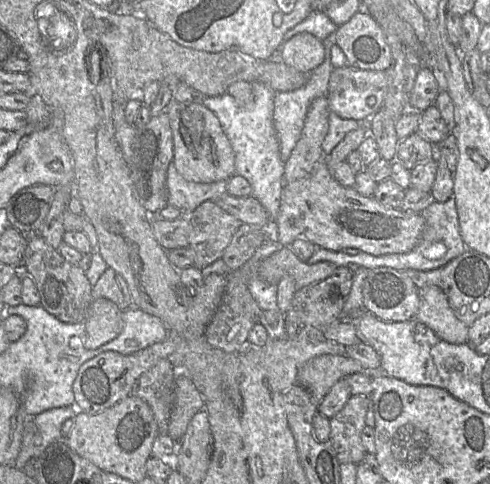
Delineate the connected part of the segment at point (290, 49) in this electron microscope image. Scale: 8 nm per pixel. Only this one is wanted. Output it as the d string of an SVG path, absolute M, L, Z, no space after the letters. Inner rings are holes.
M302 32L282 43L279 60L304 73L310 73L325 58L323 41L308 32Z

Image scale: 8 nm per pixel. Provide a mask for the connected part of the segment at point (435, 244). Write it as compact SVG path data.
M452 195L445 202L433 201L420 213L424 219L424 228L417 245L407 253L393 253L375 256L360 252L351 255L344 251L331 251L325 248L317 248L315 253L306 261L307 264L328 261L334 263L337 267L348 265L359 265L367 269L377 267L389 267L397 271L406 269L413 270L433 270L437 269L465 251L465 244L460 235L458 214L455 205L455 199Z

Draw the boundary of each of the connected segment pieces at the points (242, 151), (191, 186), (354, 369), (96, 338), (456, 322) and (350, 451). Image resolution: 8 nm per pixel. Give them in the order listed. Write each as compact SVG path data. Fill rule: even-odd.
M253 82L254 99L245 107L237 105L229 94L205 97L202 104L219 119L223 131L230 141L235 157L235 174L247 179L252 195L265 208L273 226L281 204L285 162L280 159L279 140L273 124L274 98L277 92L263 83Z
M171 162L167 170L166 186L168 205L176 207L182 213L194 211L201 203L216 199L227 192L228 181L197 183L185 180Z
M324 354L306 361L299 367L297 383L309 391L319 403L338 380L360 372L366 371L351 357Z
M106 298L93 300L84 321L86 337L83 347L97 349L116 338L123 328L122 313L114 302Z
M431 285L419 289L419 309L415 319L448 343L469 342L469 327L456 317L447 296L438 286Z
M352 395L343 409L330 418L329 442L340 464L358 465L367 454L362 432L370 408L372 409L370 396Z

